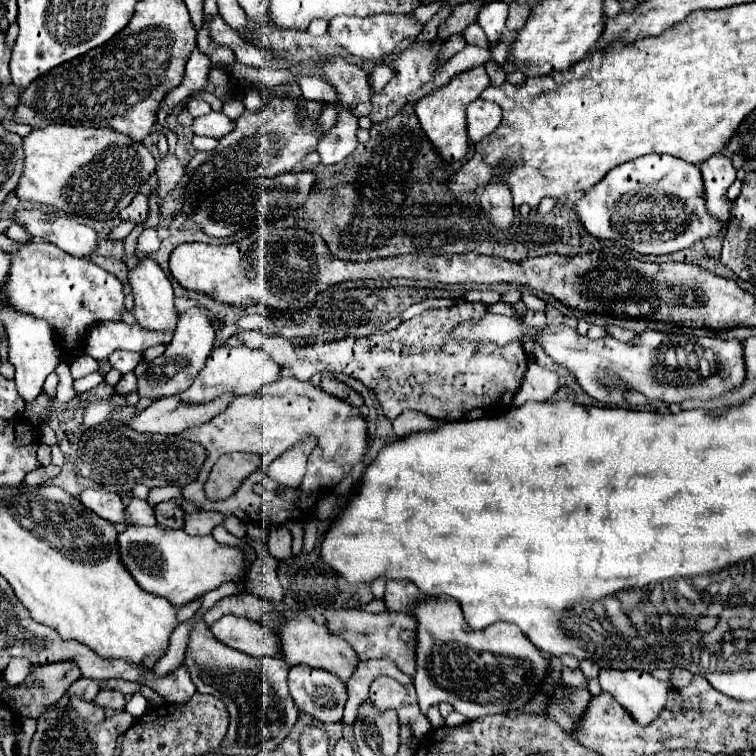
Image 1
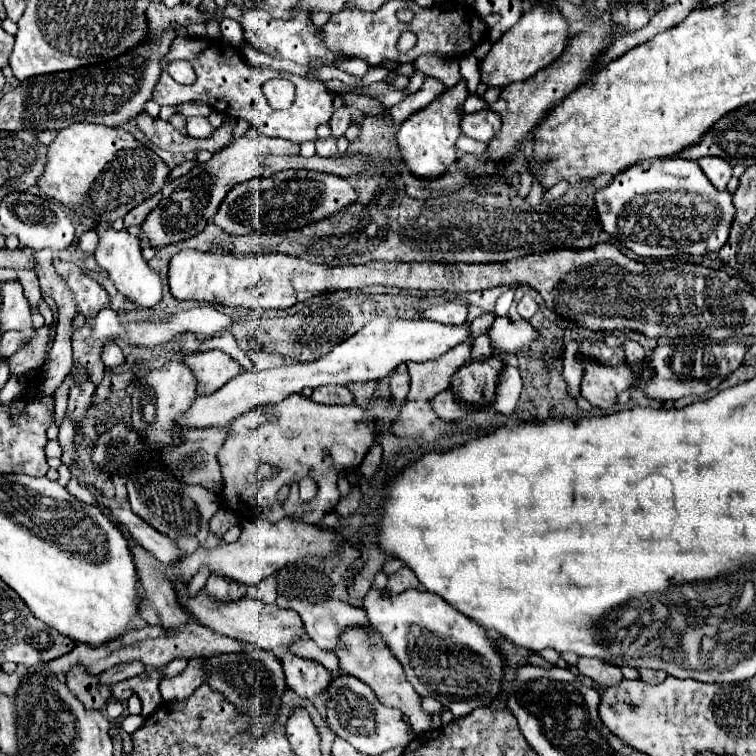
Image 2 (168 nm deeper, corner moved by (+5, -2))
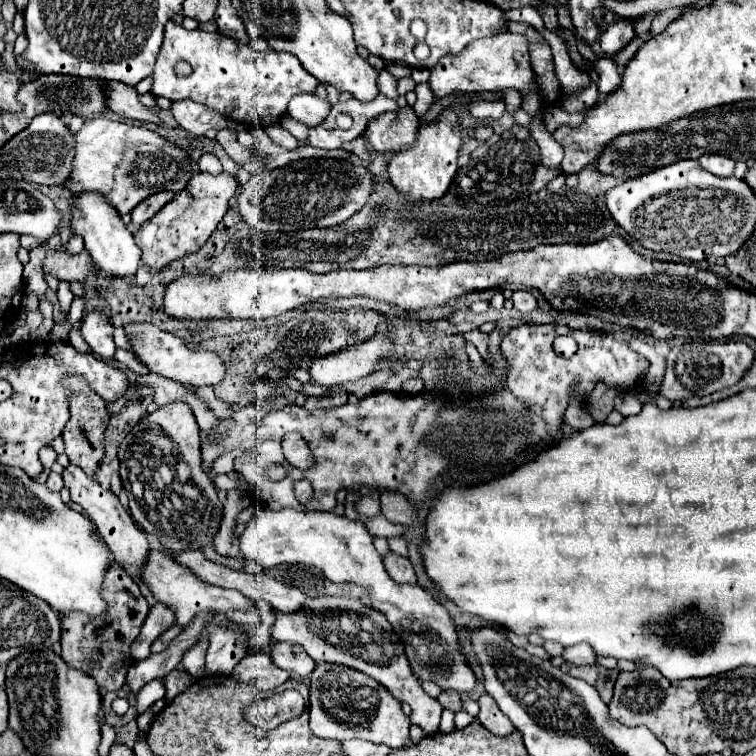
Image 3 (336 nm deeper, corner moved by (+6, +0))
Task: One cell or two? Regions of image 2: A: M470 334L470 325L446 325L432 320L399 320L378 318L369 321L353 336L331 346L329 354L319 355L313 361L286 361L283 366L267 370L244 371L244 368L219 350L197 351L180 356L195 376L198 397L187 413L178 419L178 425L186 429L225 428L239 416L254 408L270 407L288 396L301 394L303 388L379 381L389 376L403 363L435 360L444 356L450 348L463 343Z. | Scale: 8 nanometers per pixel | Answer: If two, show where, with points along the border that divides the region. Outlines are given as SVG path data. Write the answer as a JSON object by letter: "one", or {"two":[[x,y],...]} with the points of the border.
{"A":{"two":[[243,371],[211,393],[198,396]]}}

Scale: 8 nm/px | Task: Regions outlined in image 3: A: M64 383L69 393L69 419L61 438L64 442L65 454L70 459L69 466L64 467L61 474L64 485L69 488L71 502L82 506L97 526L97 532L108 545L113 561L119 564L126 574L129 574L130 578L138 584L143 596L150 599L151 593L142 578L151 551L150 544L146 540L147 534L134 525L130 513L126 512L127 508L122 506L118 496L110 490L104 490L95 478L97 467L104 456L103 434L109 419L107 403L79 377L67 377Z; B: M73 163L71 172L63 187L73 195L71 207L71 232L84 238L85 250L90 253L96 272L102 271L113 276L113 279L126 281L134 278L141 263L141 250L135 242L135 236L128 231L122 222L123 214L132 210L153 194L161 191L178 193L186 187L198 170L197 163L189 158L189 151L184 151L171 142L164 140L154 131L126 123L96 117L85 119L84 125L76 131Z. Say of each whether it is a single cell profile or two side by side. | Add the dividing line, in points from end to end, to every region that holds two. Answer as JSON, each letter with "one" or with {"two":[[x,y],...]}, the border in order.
{"A":{"two":[[70,463],[81,467],[94,478]]},"B":{"two":[[73,197],[84,192],[99,192],[120,215]]}}

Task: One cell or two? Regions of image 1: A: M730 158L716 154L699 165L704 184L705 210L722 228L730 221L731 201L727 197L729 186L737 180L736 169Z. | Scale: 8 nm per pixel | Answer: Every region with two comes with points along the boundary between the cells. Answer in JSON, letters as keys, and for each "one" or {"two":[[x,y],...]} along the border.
{"A":"one"}

